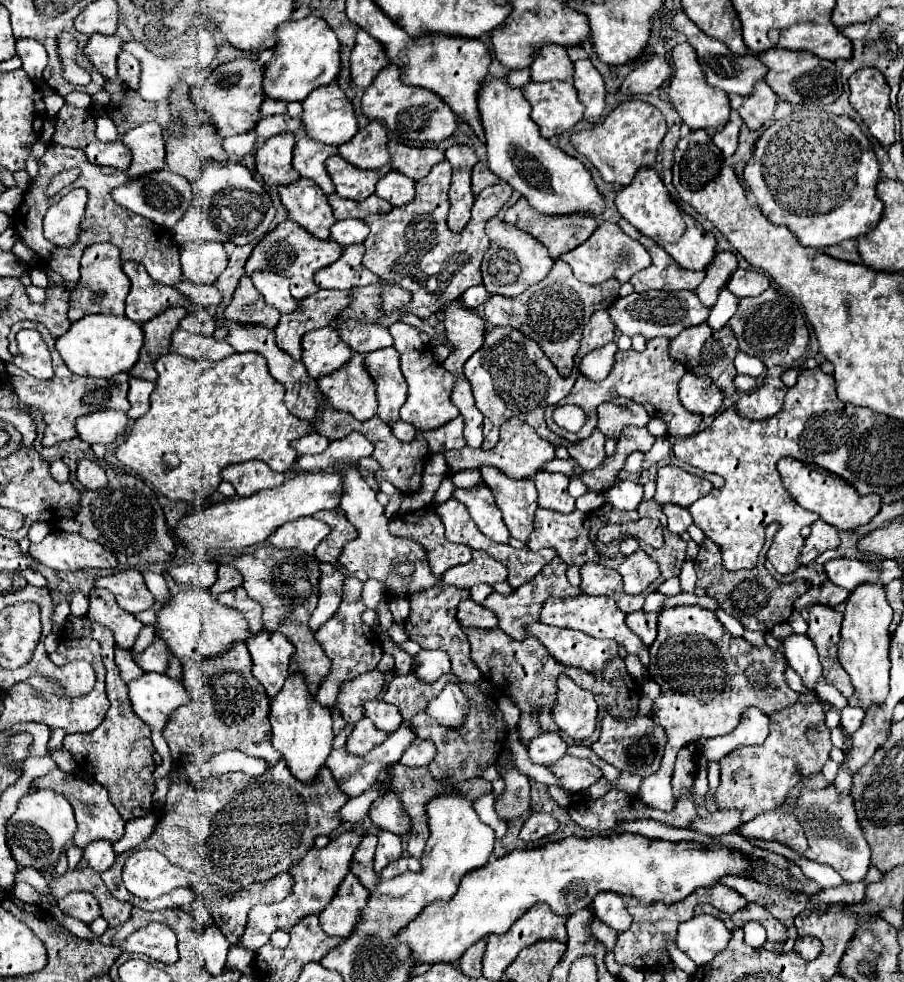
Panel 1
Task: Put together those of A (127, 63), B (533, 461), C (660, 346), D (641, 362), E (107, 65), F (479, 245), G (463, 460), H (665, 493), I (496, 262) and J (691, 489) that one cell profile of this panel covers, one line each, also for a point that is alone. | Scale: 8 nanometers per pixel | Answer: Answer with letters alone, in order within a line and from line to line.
A
B G
C D
E
F
H J
I

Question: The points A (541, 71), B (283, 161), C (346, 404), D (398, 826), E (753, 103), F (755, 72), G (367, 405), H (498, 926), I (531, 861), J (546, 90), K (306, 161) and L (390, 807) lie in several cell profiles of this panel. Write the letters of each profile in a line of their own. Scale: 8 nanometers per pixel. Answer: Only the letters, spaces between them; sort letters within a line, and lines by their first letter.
A
B
C G
D L
E
F
H I
J
K

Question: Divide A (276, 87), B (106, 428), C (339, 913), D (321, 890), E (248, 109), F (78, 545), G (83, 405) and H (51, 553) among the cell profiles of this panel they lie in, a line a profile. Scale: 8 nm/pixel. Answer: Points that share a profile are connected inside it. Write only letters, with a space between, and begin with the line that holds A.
A
B
C
D
E
F H
G

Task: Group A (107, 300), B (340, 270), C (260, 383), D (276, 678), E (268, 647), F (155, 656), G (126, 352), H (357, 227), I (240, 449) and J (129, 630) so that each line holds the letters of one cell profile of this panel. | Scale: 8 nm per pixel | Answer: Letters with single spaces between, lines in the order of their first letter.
A
B
C I
D E
F
G
H
J

